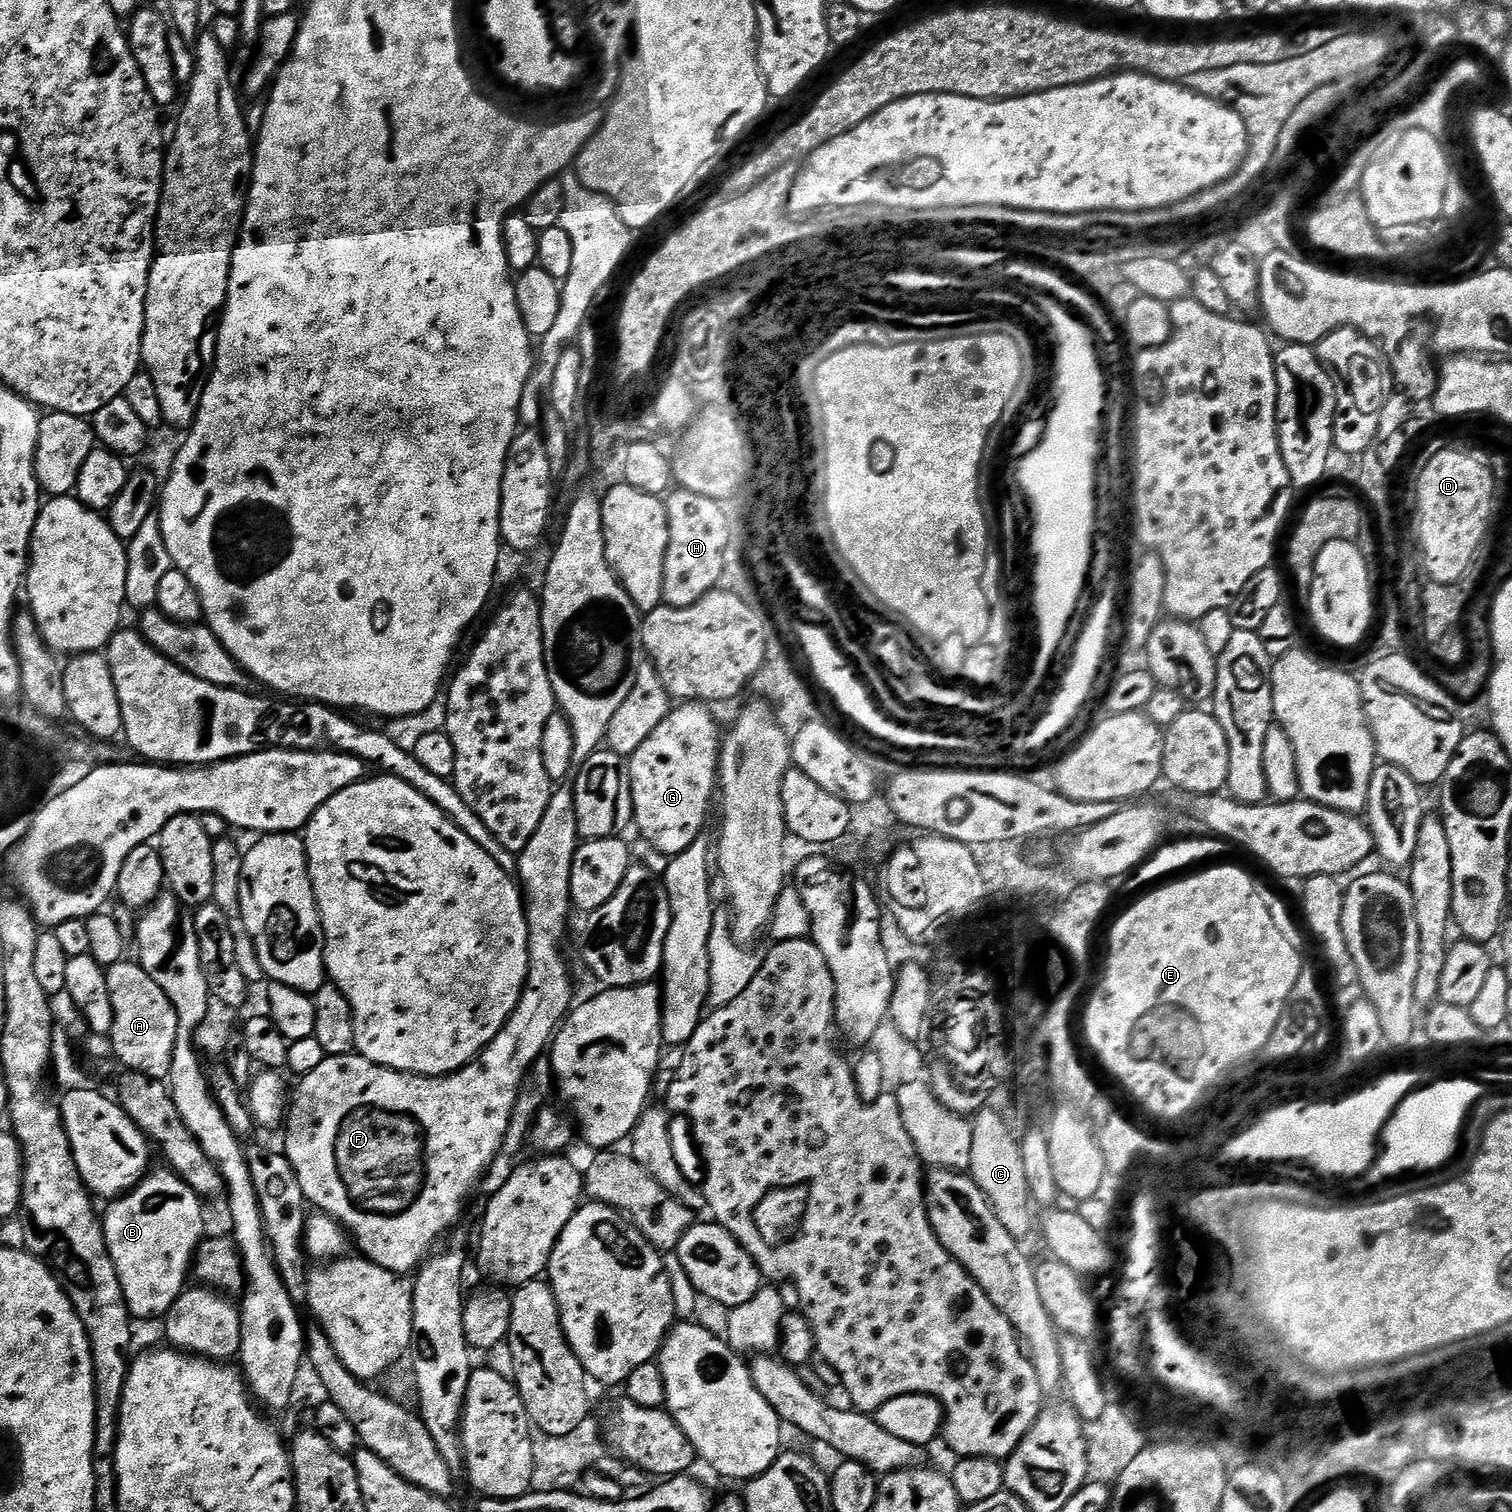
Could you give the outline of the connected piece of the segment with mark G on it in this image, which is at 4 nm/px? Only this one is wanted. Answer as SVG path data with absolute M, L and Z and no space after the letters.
M680 702L668 713L668 717L658 722L658 730L634 750L628 760L628 773L632 787L632 814L634 828L637 828L654 847L665 852L665 857L676 856L688 846L700 833L705 831L704 819L708 816L708 803L718 784L718 761L722 743L721 729L704 702Z

